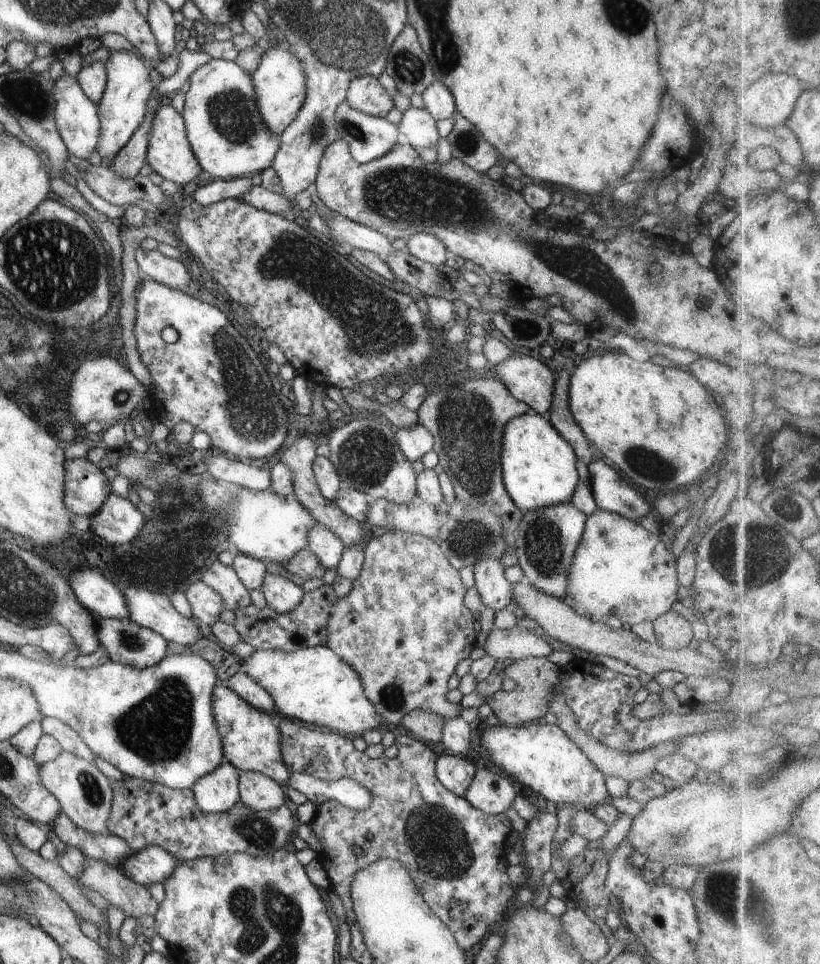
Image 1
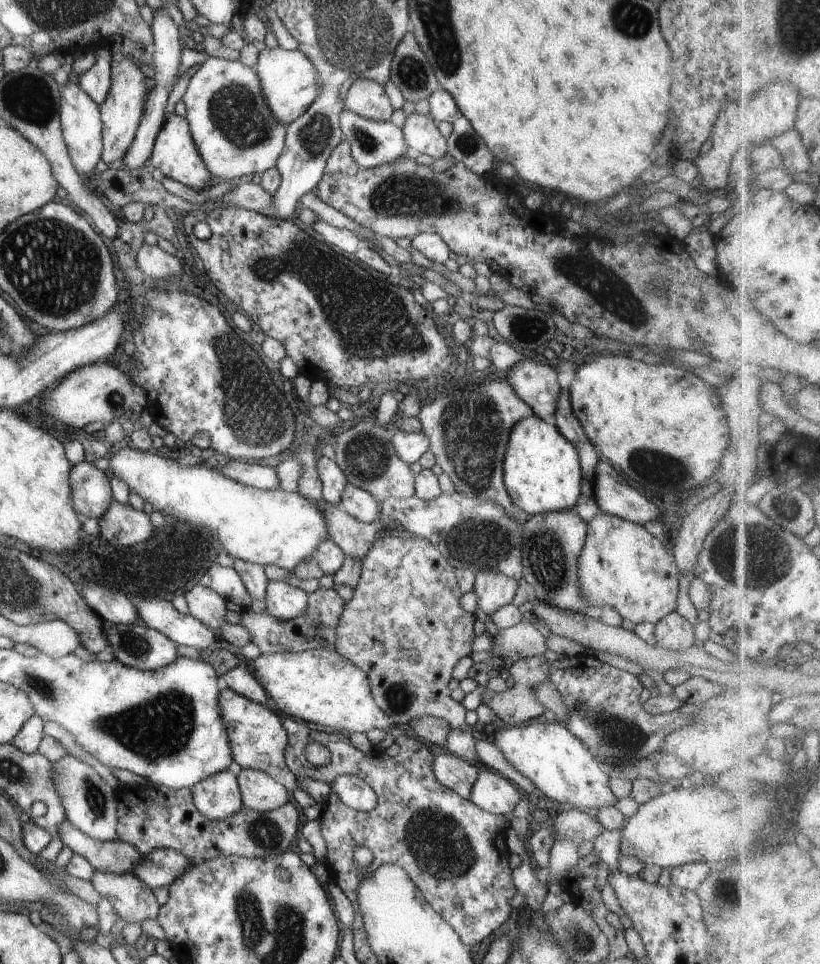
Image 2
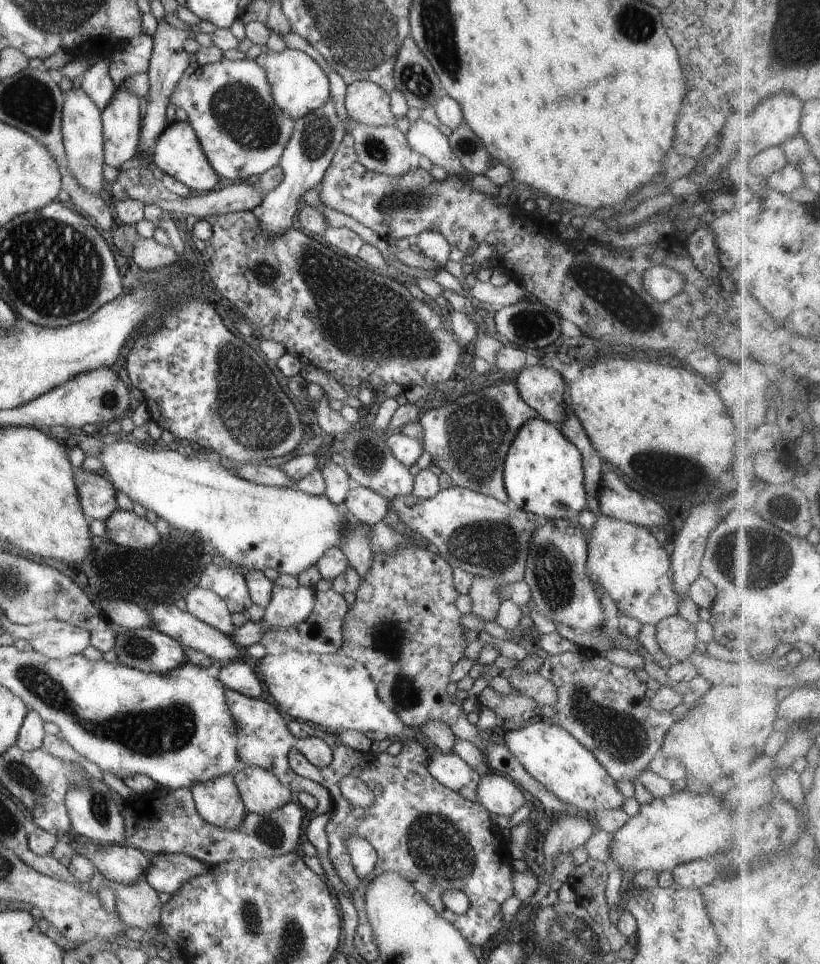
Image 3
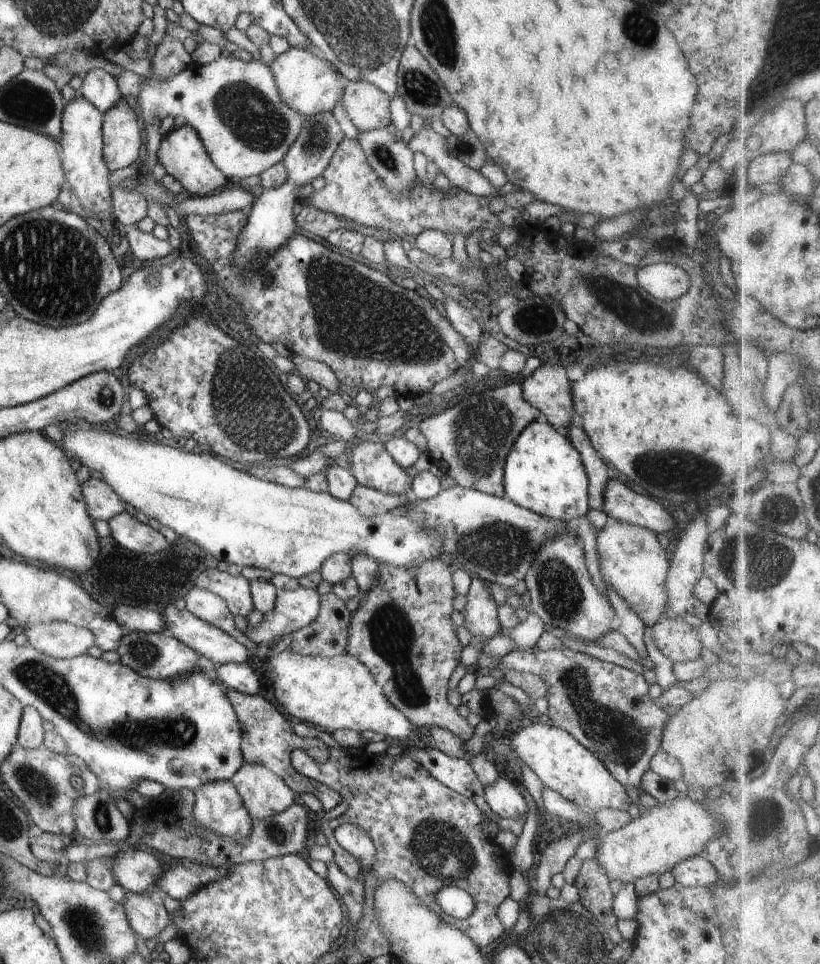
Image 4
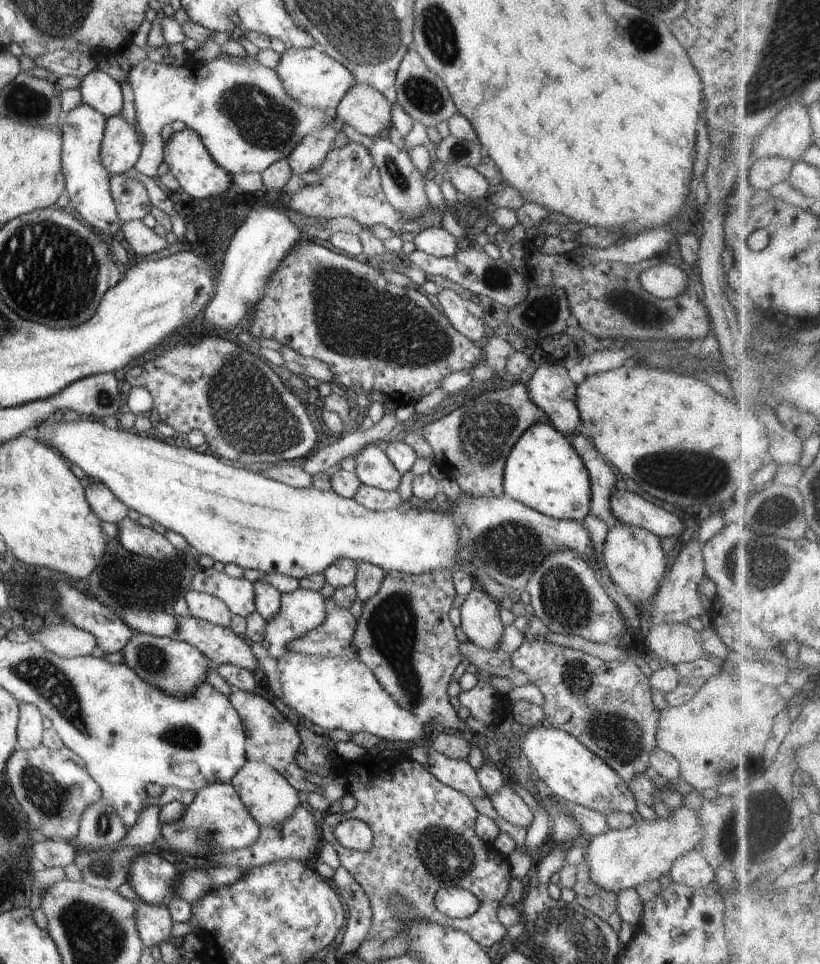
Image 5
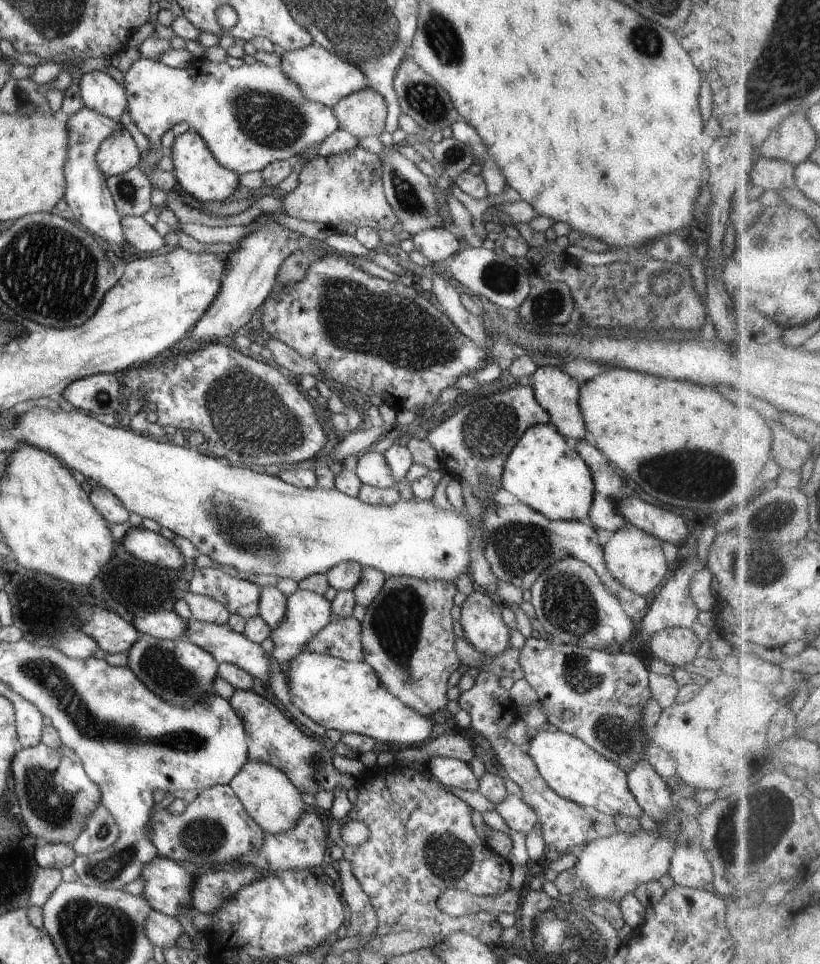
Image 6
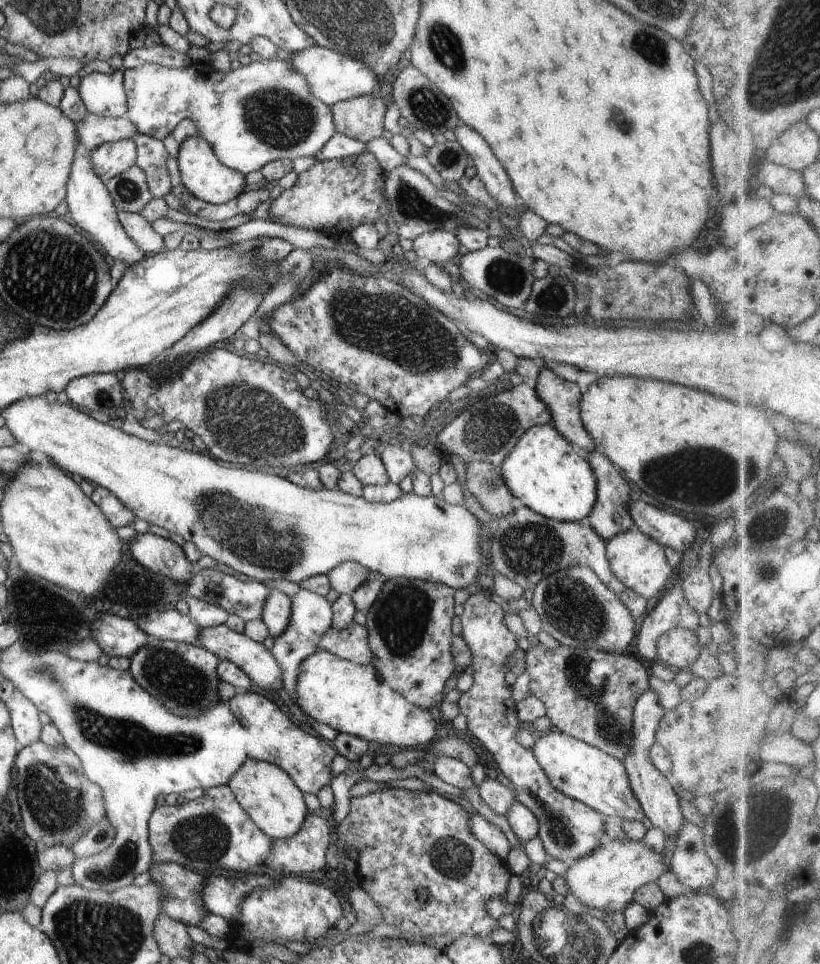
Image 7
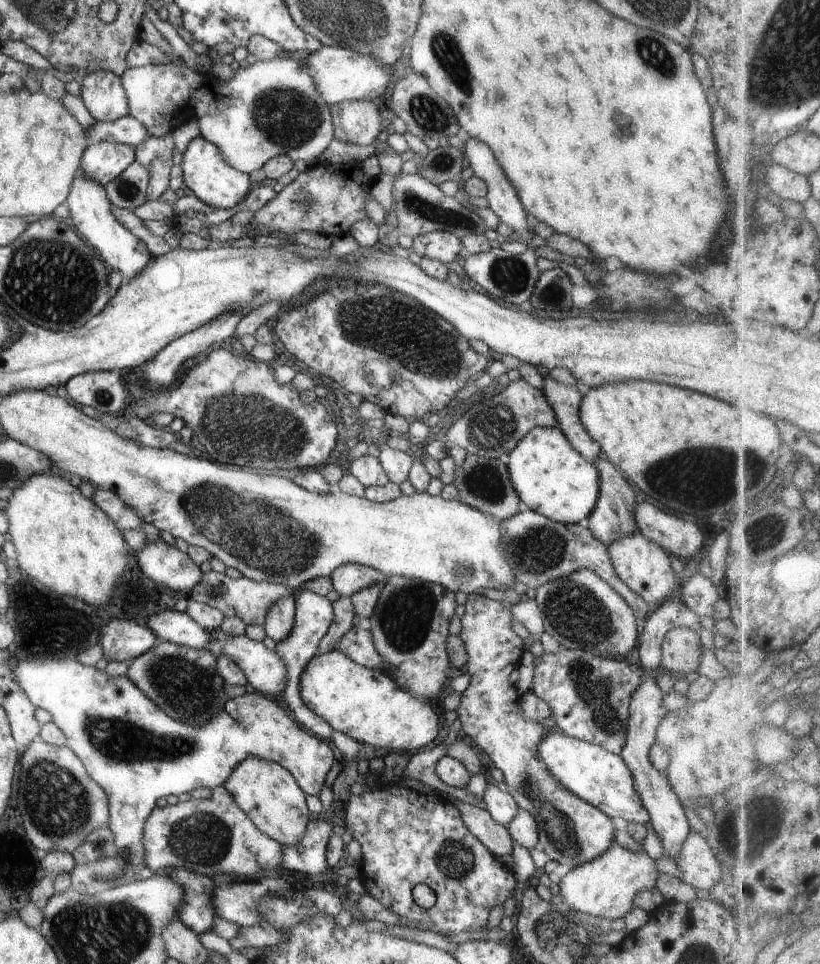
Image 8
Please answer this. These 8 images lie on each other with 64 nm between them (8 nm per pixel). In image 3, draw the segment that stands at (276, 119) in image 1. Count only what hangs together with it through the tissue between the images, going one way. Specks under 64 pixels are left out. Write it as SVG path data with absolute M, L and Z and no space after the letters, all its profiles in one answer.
M299 49L269 50L260 53L255 61L266 71L274 104L293 121L332 99L328 75L314 59Z

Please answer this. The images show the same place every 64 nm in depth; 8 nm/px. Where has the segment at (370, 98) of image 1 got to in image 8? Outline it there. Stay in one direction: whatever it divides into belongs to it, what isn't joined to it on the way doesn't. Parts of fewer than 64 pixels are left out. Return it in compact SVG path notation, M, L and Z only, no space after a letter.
M372 100L342 101L329 106L335 138L366 146L382 132L380 108Z

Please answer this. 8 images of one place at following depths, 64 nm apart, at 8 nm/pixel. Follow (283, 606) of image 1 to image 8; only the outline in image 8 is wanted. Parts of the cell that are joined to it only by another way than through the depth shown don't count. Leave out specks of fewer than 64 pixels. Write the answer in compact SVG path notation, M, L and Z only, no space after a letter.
M301 589L295 595L295 621L291 635L286 642L280 642L276 645L275 651L282 656L283 663L287 668L286 686L283 690L286 704L288 704L296 722L302 724L304 728L308 728L312 734L321 736L324 740L332 738L333 728L317 714L314 714L300 698L299 680L303 674L305 666L309 660L315 656L316 649L319 648L319 642L324 638L326 632L334 620L333 604L325 597L318 593L310 592L306 589Z

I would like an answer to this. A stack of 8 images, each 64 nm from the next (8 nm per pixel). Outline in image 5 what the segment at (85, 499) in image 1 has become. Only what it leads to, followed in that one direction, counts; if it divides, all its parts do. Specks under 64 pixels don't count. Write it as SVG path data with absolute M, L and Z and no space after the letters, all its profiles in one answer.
M91 481L85 488L85 495L91 511L102 522L118 524L128 517L129 508L105 484Z

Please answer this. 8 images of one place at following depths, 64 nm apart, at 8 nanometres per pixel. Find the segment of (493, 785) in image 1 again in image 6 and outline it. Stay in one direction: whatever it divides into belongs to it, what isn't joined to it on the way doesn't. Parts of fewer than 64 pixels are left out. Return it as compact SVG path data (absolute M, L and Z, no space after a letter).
M508 793L504 800L495 804L495 809L510 829L517 830L525 836L539 820L534 807L531 807L521 795Z

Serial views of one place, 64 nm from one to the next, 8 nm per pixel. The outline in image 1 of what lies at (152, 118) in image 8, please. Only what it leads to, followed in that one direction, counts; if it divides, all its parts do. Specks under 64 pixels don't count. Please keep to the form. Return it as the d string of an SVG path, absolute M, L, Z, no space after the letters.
M211 59L189 78L190 88L186 92L182 117L186 124L188 142L201 170L208 172L214 179L232 179L262 173L272 166L282 138L274 132L266 130L266 122L262 122L258 102L254 93L254 80L248 72L244 72L236 62Z

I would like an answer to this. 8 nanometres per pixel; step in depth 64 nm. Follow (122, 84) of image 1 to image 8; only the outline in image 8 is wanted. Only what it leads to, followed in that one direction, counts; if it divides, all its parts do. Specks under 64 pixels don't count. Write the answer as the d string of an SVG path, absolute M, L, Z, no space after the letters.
M100 141L86 147L80 171L87 179L104 186L134 161L135 148L132 145Z

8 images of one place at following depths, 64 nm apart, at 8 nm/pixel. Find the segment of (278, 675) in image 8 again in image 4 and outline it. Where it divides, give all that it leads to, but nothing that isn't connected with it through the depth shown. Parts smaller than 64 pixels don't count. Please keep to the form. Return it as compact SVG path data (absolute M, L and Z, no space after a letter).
M166 606L166 608L160 610L160 614L164 614L166 623L164 632L166 634L179 640L182 644L185 644L188 648L197 652L198 655L209 658L215 665L223 665L224 663L247 663L250 653L244 645L238 643L222 629L200 620L200 618L193 615L189 610L180 610L177 606Z

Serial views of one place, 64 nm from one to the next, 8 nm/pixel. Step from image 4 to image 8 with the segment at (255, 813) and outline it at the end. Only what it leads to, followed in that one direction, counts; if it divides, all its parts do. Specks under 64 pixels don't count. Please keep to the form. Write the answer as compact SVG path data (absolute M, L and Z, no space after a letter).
M248 756L236 766L223 786L260 832L284 846L294 846L302 840L313 815L306 806L305 792L282 765Z

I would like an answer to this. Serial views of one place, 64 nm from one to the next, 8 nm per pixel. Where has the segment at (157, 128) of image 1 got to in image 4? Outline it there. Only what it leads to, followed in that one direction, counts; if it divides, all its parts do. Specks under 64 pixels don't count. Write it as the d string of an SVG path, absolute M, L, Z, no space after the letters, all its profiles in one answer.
M188 124L176 127L160 137L157 157L167 174L173 176L185 188L186 195L210 196L212 193L222 190L228 181L225 174L214 166L207 155L207 149L204 148L198 133Z

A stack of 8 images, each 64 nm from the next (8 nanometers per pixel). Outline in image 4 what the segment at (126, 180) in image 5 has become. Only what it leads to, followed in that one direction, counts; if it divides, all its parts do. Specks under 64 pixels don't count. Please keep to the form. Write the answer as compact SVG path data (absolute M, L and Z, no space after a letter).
M117 185L111 188L111 204L116 222L124 228L130 228L147 216L150 202L136 191Z

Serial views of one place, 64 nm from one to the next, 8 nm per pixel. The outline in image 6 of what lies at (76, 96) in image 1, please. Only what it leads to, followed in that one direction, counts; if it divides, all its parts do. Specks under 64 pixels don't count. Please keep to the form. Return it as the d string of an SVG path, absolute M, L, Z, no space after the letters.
M84 106L69 116L66 126L69 149L63 169L68 215L99 241L107 240L110 244L107 249L111 254L119 248L124 252L124 247L128 244L125 242L121 216L118 214L112 193L108 188L107 176L97 169L95 162L95 154L98 152L100 143L124 125L119 120L112 120Z

